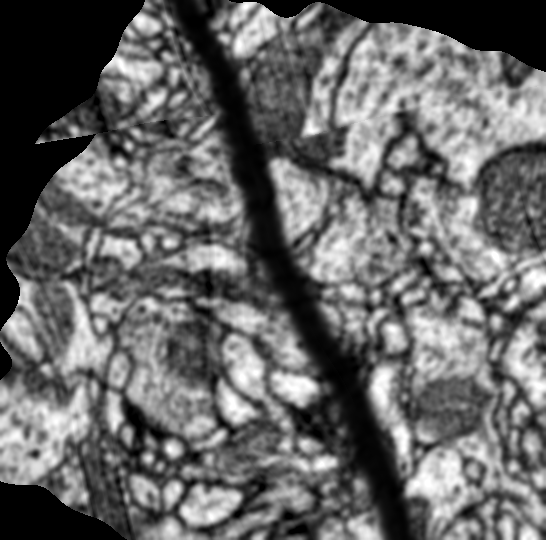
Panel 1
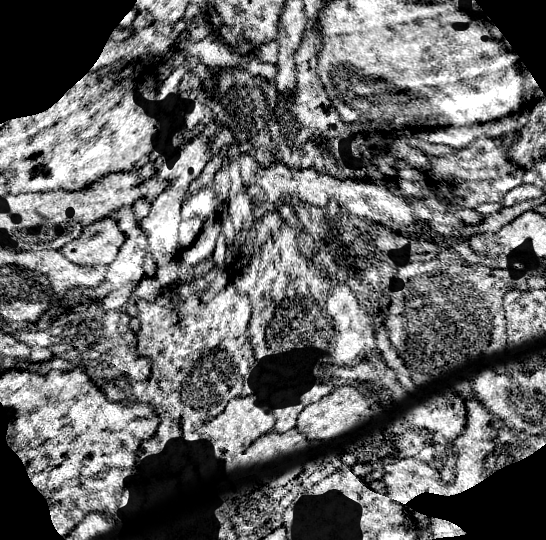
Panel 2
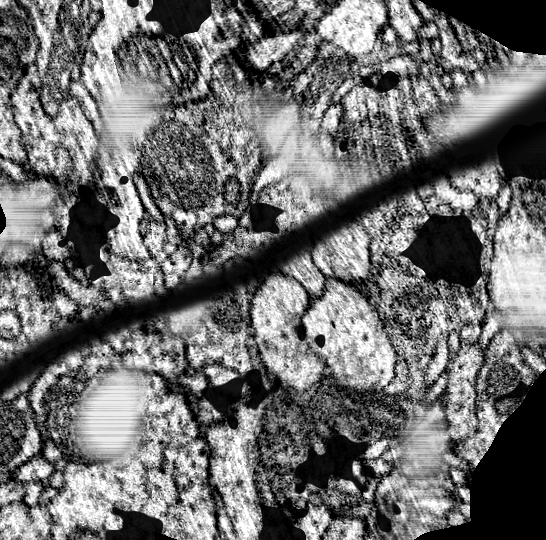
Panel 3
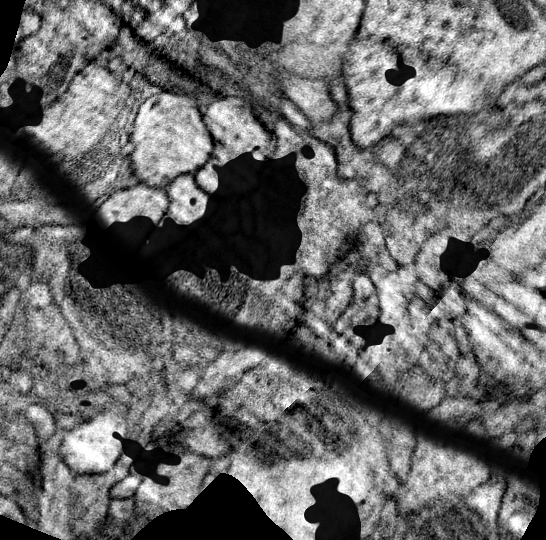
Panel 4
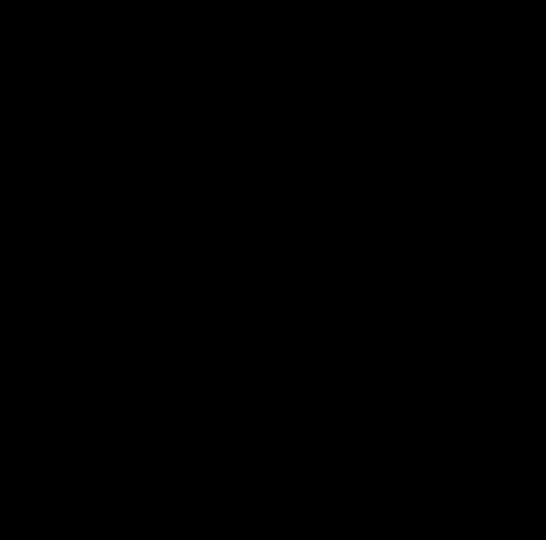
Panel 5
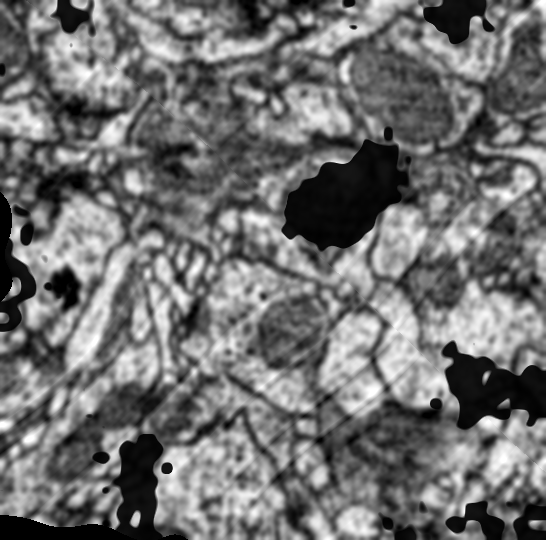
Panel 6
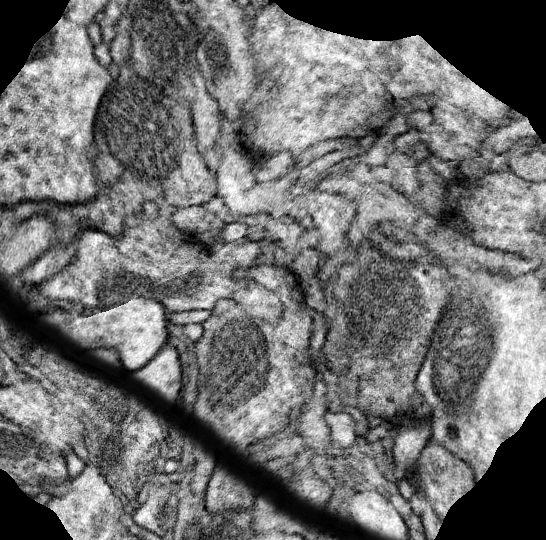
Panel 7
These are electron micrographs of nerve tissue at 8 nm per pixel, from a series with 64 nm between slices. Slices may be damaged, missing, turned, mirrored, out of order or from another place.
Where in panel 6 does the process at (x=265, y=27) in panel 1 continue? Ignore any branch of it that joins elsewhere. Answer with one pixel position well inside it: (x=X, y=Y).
(x=355, y=522)

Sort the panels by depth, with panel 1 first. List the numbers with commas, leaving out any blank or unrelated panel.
1, 3, 7, 4, 2, 6

